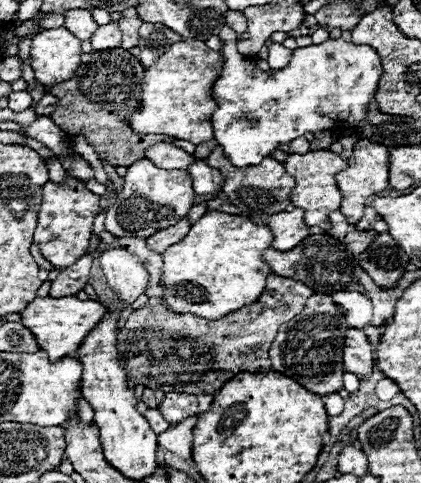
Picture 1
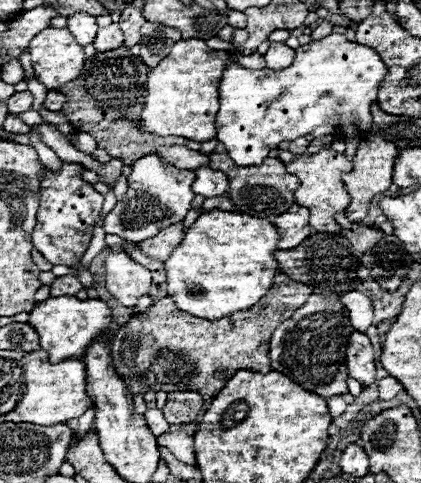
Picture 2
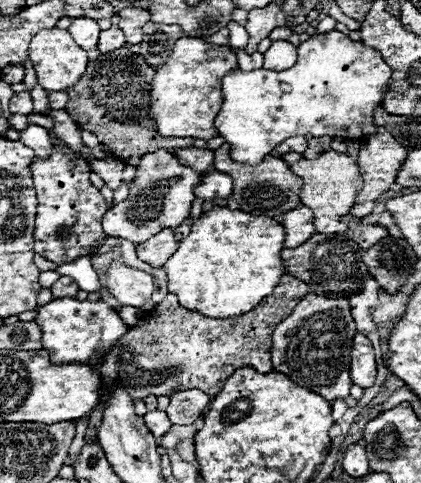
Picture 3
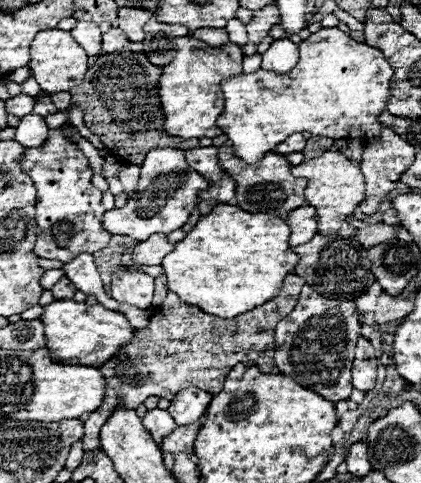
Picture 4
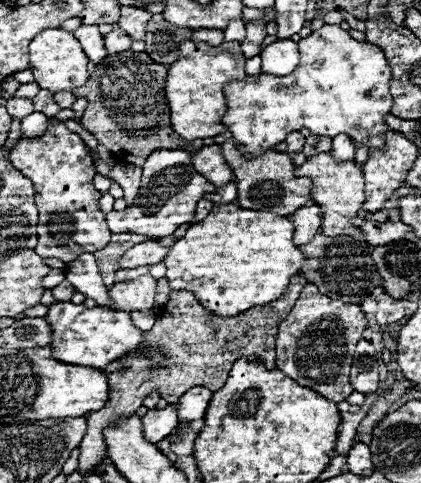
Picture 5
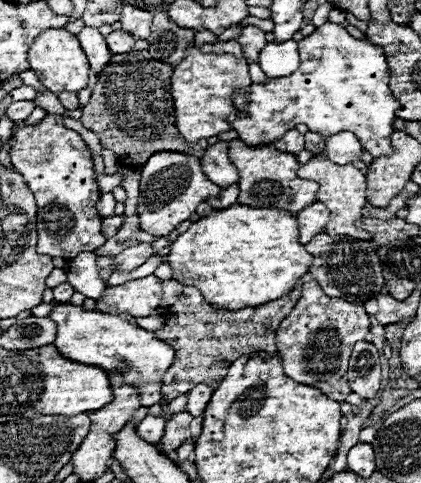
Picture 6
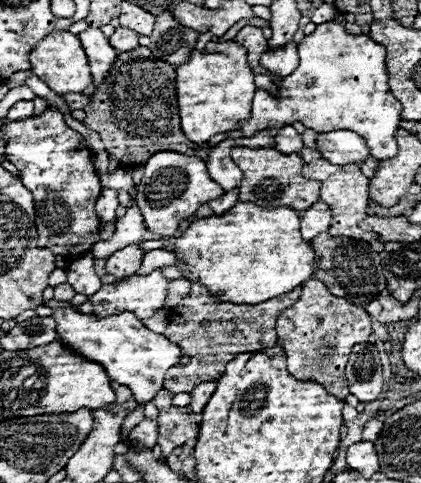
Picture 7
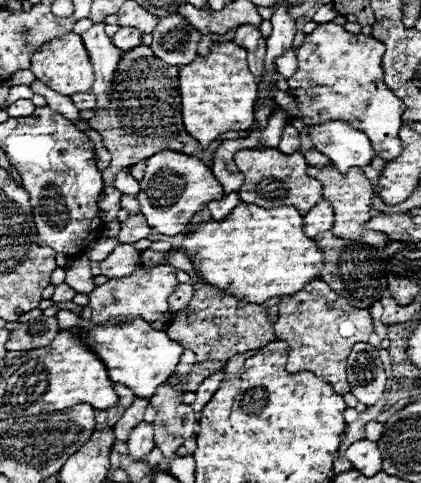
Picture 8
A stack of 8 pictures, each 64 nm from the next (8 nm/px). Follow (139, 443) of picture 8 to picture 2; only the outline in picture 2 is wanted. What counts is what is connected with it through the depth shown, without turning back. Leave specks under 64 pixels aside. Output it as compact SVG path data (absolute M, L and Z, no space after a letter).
M158 408L148 410L148 412L144 414L144 418L146 418L146 422L148 422L150 430L154 432L154 436L162 436L164 432L168 432L168 426L170 426L170 424L166 422L164 414L162 414Z

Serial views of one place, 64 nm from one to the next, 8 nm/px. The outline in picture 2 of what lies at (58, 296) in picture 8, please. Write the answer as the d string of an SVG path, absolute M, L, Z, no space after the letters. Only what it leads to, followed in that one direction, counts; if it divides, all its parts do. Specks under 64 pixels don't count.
M74 274L60 276L52 284L52 296L76 296L82 290L82 284Z

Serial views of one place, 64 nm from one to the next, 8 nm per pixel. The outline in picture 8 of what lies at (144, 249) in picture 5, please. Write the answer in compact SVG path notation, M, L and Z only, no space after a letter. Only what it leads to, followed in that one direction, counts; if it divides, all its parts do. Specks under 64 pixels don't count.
M118 244L102 262L100 270L106 278L124 278L130 274L130 270L136 270L140 266L138 250L134 250L130 244Z

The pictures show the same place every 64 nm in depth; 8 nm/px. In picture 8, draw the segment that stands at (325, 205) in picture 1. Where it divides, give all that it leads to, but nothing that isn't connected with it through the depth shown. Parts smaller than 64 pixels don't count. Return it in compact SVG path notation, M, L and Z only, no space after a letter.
M310 166L308 174L322 184L324 198L330 200L334 206L334 226L332 226L334 236L346 238L346 240L358 240L358 242L370 244L374 248L384 248L388 244L390 238L386 238L386 234L374 234L374 230L364 228L366 222L372 218L374 188L372 188L370 180L364 176L362 168L352 168L348 174L338 174L338 170L334 166L328 166L324 170Z

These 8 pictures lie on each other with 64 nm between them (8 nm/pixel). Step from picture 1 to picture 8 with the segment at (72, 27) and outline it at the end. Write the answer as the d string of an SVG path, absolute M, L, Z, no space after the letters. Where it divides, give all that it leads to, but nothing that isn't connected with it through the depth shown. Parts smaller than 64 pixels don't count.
M98 22L82 34L82 40L86 44L86 50L90 54L90 60L92 60L94 72L96 72L92 92L96 94L96 106L98 108L106 108L110 104L108 94L112 90L112 78L114 78L116 66L122 58L122 52L104 34L104 26L106 24Z

